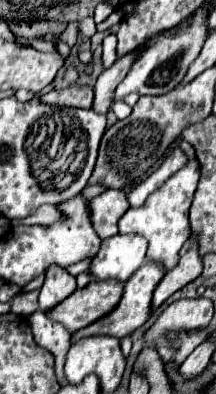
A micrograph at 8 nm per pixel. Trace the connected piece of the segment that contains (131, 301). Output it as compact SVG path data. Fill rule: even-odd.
M146 262L144 266L140 266L132 278L126 282L126 288L124 288L124 296L120 300L120 304L112 310L112 314L100 318L98 322L90 324L88 328L82 328L80 332L76 332L72 336L72 342L80 340L80 338L86 338L86 336L98 336L98 334L106 334L106 336L116 336L116 338L124 338L128 334L132 334L136 328L140 328L152 314L152 292L156 288L156 284L164 278L166 270L164 266L160 266L158 262Z

